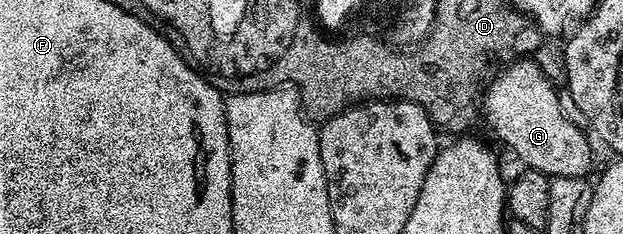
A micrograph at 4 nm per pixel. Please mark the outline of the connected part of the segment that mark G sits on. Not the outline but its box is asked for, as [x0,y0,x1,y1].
[481,59,591,178]

